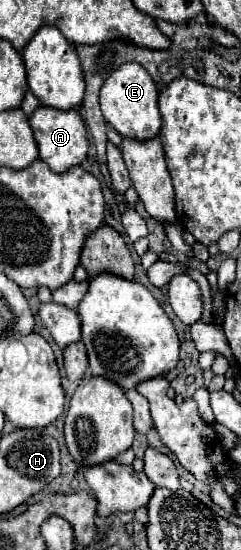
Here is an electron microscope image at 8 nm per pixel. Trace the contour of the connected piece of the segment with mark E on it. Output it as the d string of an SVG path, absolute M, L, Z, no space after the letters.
M125 63L121 69L115 69L107 79L105 85L101 87L99 99L101 99L101 111L105 121L121 135L121 137L131 137L131 139L153 139L157 137L161 129L161 115L157 109L157 85L145 73L141 65L135 63Z

